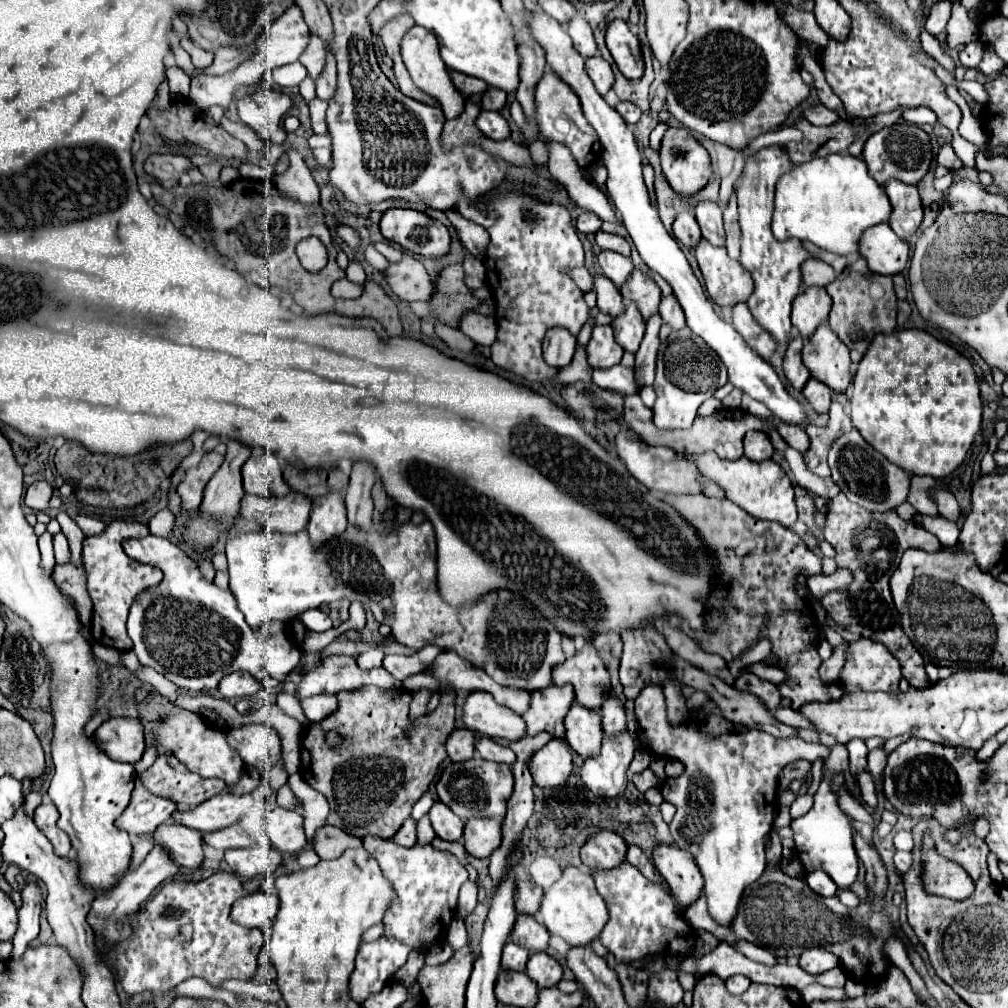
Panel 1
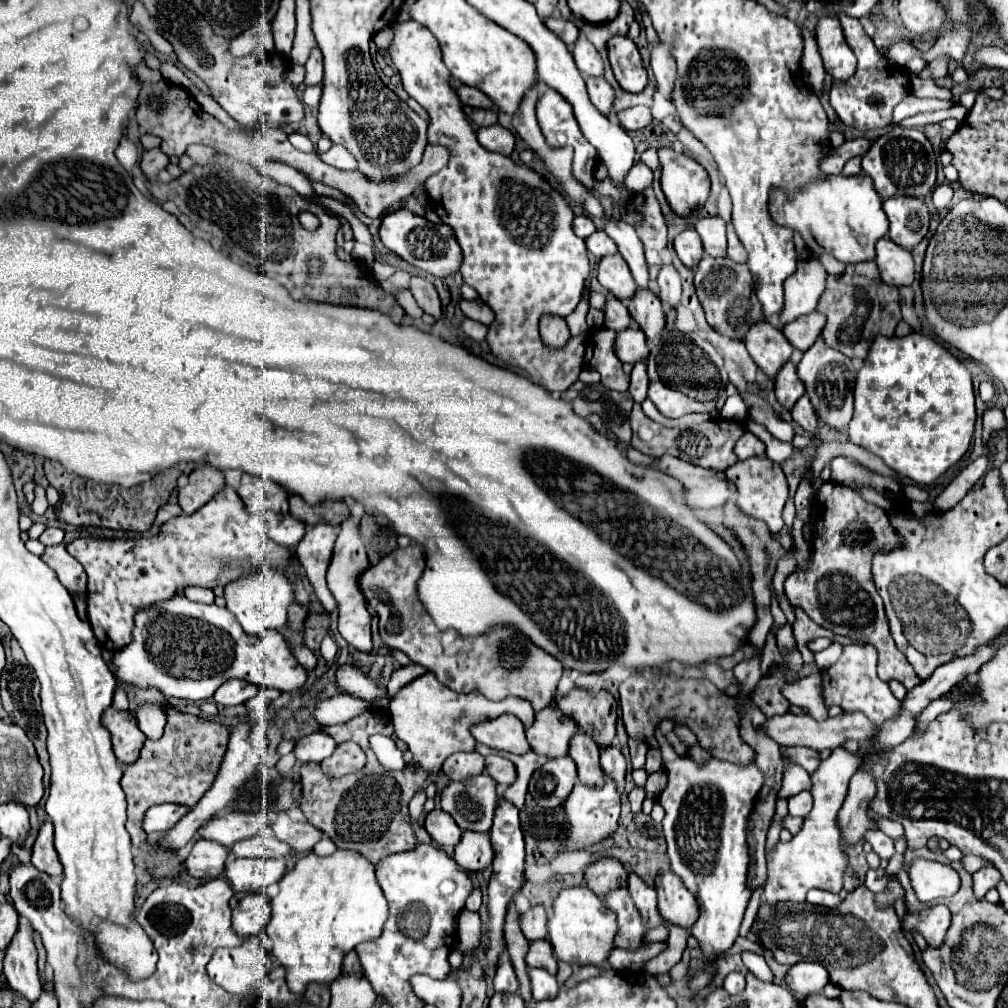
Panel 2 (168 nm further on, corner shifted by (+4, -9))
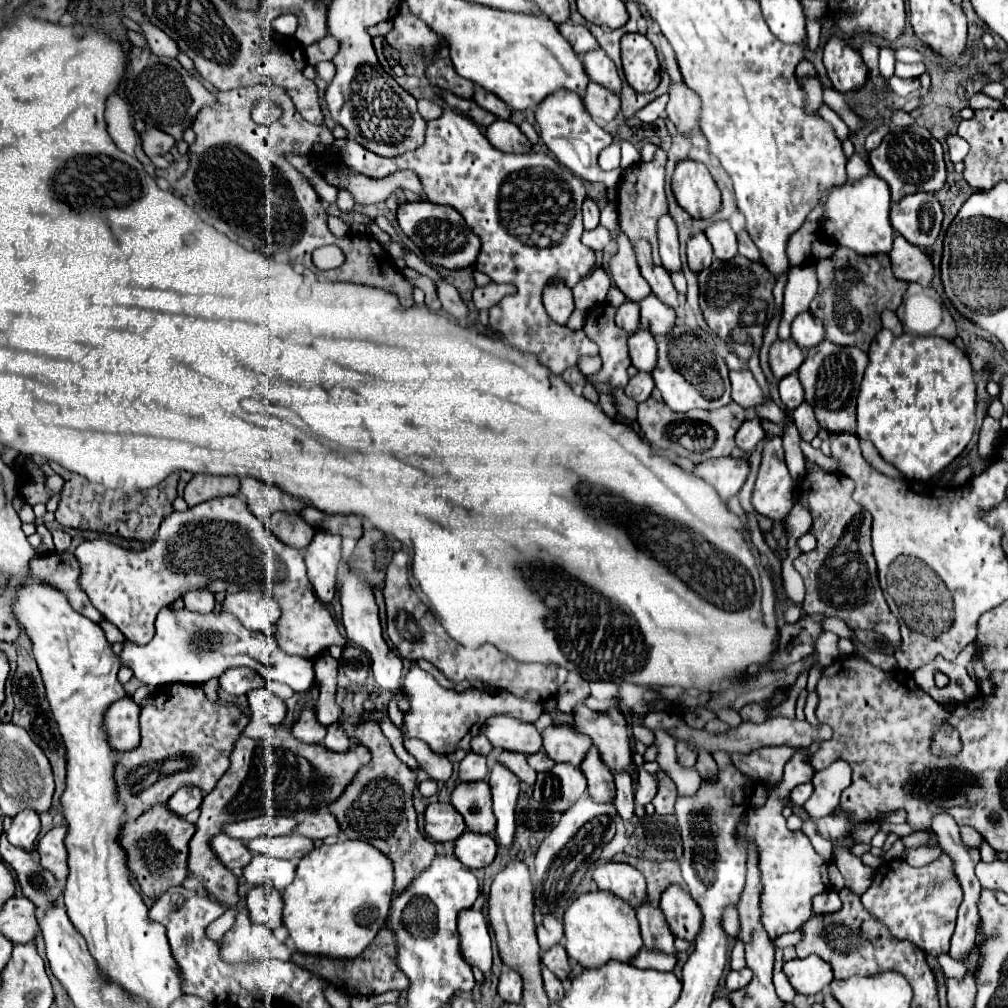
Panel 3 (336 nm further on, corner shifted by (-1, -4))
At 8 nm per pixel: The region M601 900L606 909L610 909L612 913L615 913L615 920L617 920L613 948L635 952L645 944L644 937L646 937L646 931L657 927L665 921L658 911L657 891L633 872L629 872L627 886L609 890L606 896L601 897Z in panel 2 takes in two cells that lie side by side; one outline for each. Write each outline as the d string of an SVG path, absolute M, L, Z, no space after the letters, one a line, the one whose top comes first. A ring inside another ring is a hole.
M629 872L627 888L638 911L642 914L647 929L651 930L665 921L658 911L657 891L653 886L647 885L640 876Z
M627 886L609 890L606 896L601 897L606 909L615 913L617 920L617 930L615 932L613 948L635 952L645 944L647 929L642 919L642 914L634 904L633 897L630 896Z

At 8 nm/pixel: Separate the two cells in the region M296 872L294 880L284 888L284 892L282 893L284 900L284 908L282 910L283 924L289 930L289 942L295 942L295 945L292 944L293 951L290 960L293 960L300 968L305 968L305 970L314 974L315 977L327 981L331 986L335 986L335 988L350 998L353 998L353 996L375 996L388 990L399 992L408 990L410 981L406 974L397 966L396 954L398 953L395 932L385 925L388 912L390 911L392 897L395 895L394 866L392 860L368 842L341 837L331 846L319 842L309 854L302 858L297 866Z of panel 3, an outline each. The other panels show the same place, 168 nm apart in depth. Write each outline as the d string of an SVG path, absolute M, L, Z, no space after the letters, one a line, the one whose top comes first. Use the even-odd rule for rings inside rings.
M341 837L331 846L319 842L309 854L302 858L297 866L296 872L294 880L284 888L284 892L282 893L284 900L282 919L283 924L285 924L284 926L289 930L289 942L295 942L295 945L292 944L292 948L303 953L312 953L314 955L330 956L340 959L355 958L356 956L362 955L362 952L366 951L367 946L369 946L375 936L377 936L379 929L384 927L388 912L390 911L392 897L395 895L394 866L392 860L368 842Z
M384 925L379 929L371 944L367 946L366 951L355 958L333 958L303 953L293 949L290 960L293 960L300 968L305 968L305 970L314 974L315 977L335 986L348 997L353 998L353 996L375 996L388 990L399 992L408 990L410 981L406 974L398 968L396 954L398 953L395 932Z

